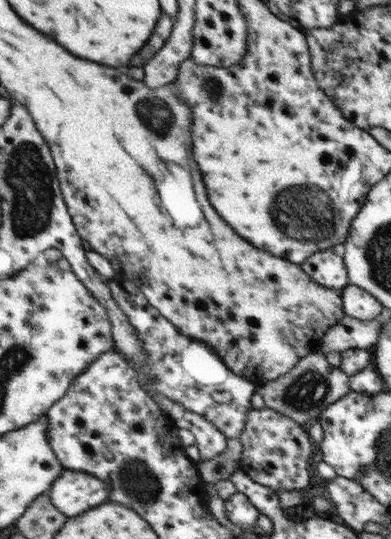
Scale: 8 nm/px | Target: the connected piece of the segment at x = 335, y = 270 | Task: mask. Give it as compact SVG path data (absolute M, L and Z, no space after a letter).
M323 250L313 254L308 261L300 265L313 282L329 290L340 292L349 285L347 264L335 250Z

